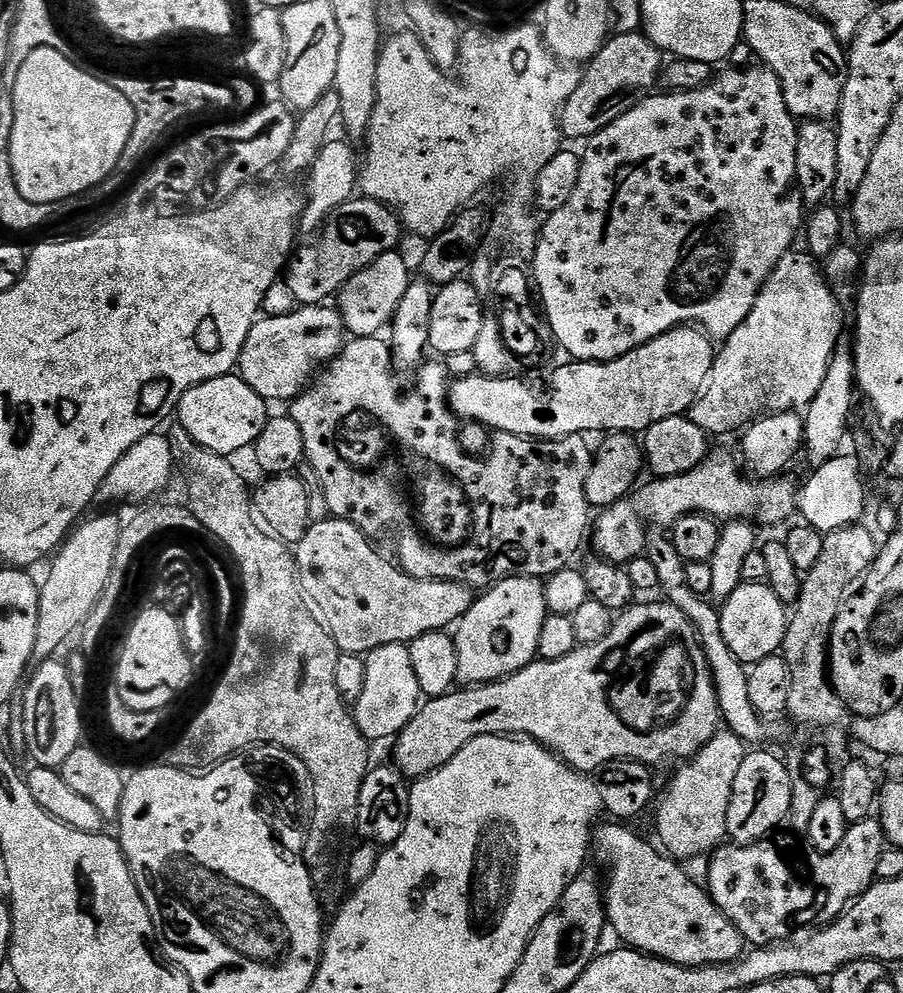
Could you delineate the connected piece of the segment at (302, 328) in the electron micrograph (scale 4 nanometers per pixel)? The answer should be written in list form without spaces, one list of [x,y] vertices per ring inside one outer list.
[[[300,306],[295,310],[285,311],[283,314],[268,314],[263,318],[257,319],[256,323],[252,325],[250,334],[246,338],[246,346],[242,346],[242,354],[240,355],[240,362],[238,365],[238,374],[243,380],[248,383],[248,385],[258,393],[262,399],[269,402],[275,402],[275,400],[285,400],[285,402],[291,402],[308,387],[310,381],[327,365],[329,360],[333,360],[338,353],[340,353],[341,348],[344,347],[346,343],[346,333],[344,330],[344,323],[340,317],[339,311],[335,307],[328,308],[332,306]]]

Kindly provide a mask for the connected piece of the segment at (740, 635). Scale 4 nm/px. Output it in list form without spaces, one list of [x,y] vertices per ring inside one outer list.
[[[741,583],[723,602],[719,613],[722,638],[726,640],[730,654],[734,654],[734,658],[738,658],[741,664],[757,664],[762,658],[777,655],[783,649],[790,612],[785,601],[780,600],[767,583]]]

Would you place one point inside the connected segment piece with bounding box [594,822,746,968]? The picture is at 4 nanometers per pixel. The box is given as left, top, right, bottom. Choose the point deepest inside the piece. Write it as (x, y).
(649, 901)

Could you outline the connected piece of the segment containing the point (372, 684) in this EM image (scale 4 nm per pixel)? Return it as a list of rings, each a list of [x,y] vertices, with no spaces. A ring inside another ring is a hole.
[[[387,644],[378,646],[363,657],[366,682],[362,685],[362,694],[354,701],[354,715],[358,730],[370,742],[388,740],[400,735],[400,731],[414,718],[422,703],[422,693],[418,686],[418,677],[414,675],[414,666],[410,663],[410,650],[407,644]]]

